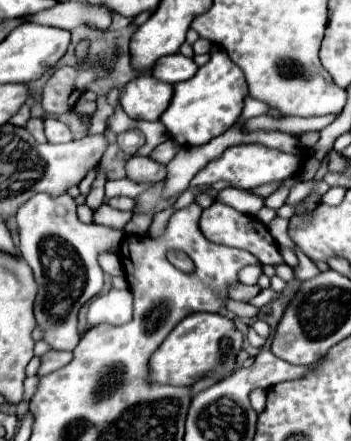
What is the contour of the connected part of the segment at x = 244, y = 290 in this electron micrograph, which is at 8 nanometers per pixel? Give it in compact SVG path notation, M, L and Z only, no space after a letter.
M240 282L231 284L228 289L229 297L241 302L249 302L249 299L255 297L261 292L260 287L255 284L252 286L244 285Z

